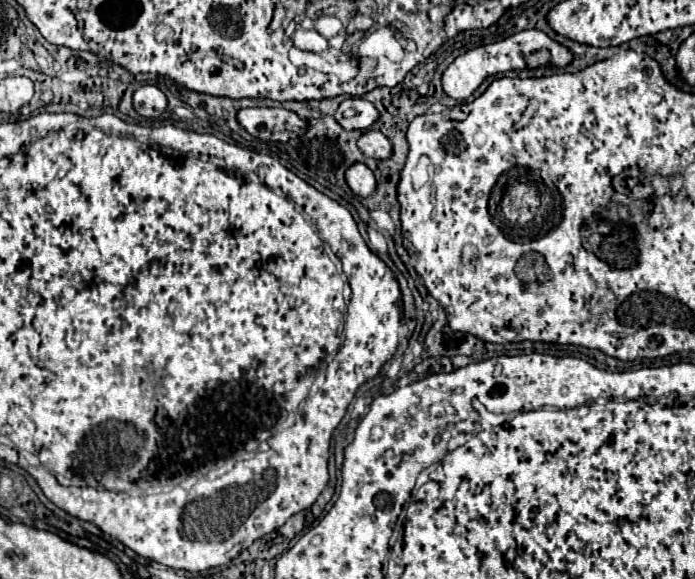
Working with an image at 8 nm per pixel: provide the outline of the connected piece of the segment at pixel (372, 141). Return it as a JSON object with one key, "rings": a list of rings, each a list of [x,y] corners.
{"rings":[[[373,129],[363,131],[357,145],[367,157],[373,157],[373,159],[379,159],[379,161],[391,157],[391,153],[393,153],[393,147],[391,147],[389,139],[381,131],[373,131]]]}

